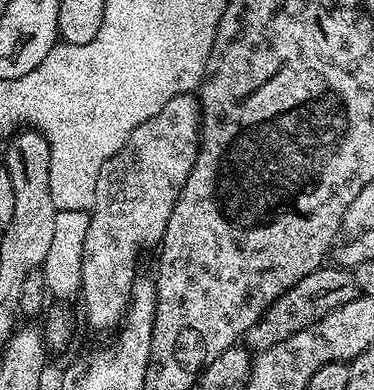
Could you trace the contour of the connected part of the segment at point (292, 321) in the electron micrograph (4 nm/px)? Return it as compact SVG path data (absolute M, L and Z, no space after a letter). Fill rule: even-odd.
M333 264L322 265L307 276L303 276L299 284L287 288L287 292L279 295L272 306L266 308L261 319L245 334L244 345L257 352L263 351L268 346L287 340L287 336L295 336L295 332L335 312L335 308L343 308L343 304L351 304L351 300L358 297L357 282L348 269L338 268Z

